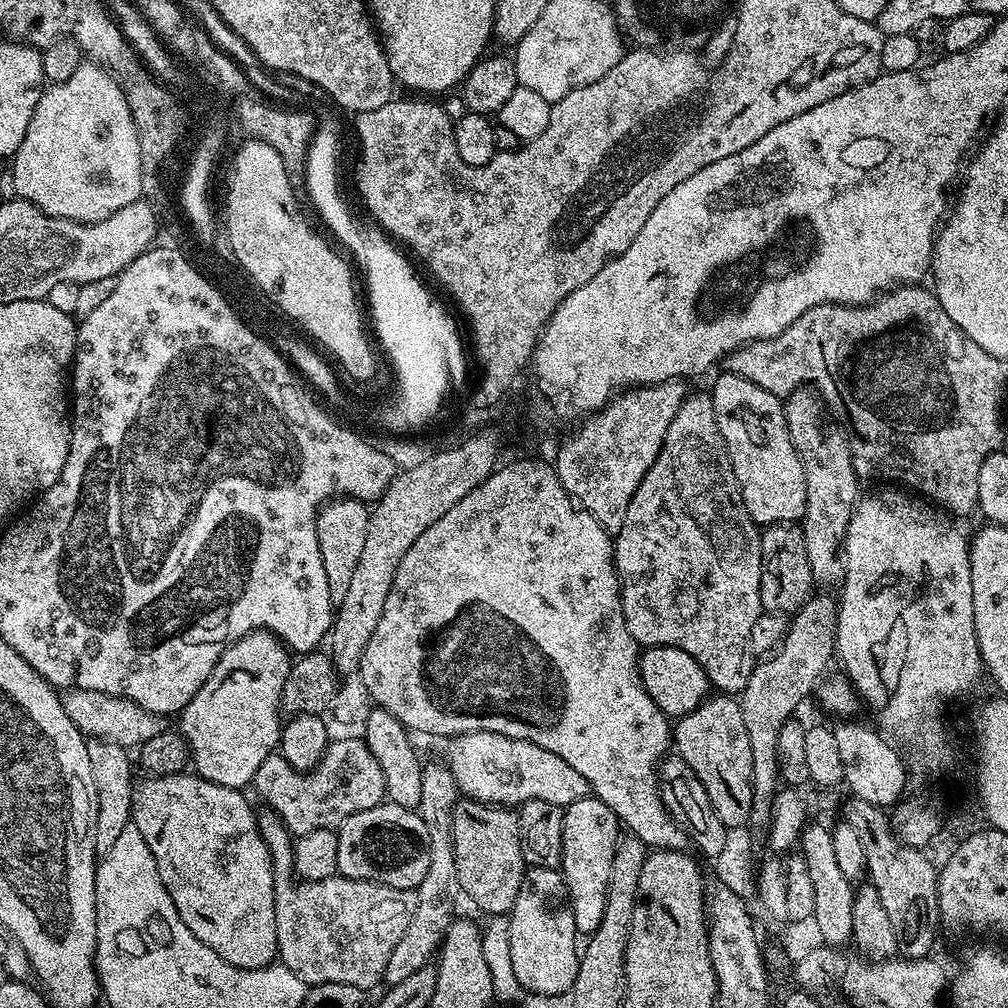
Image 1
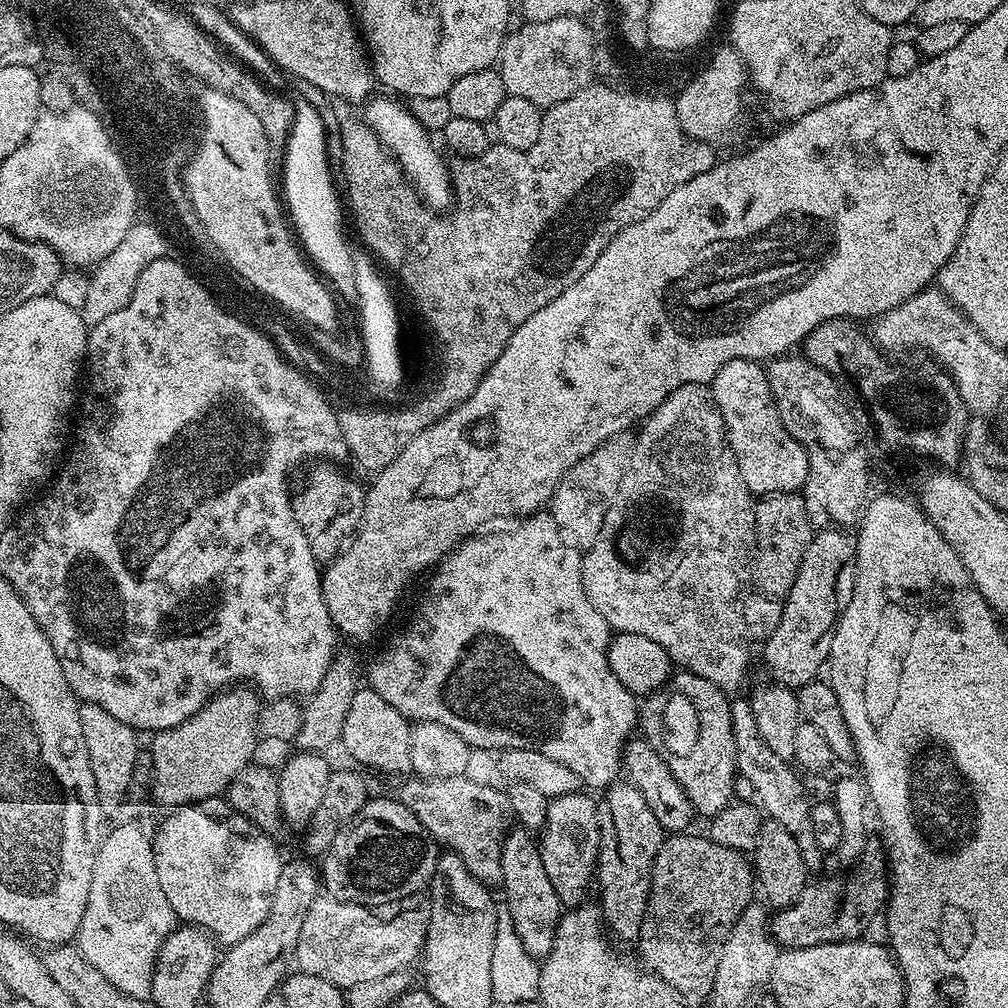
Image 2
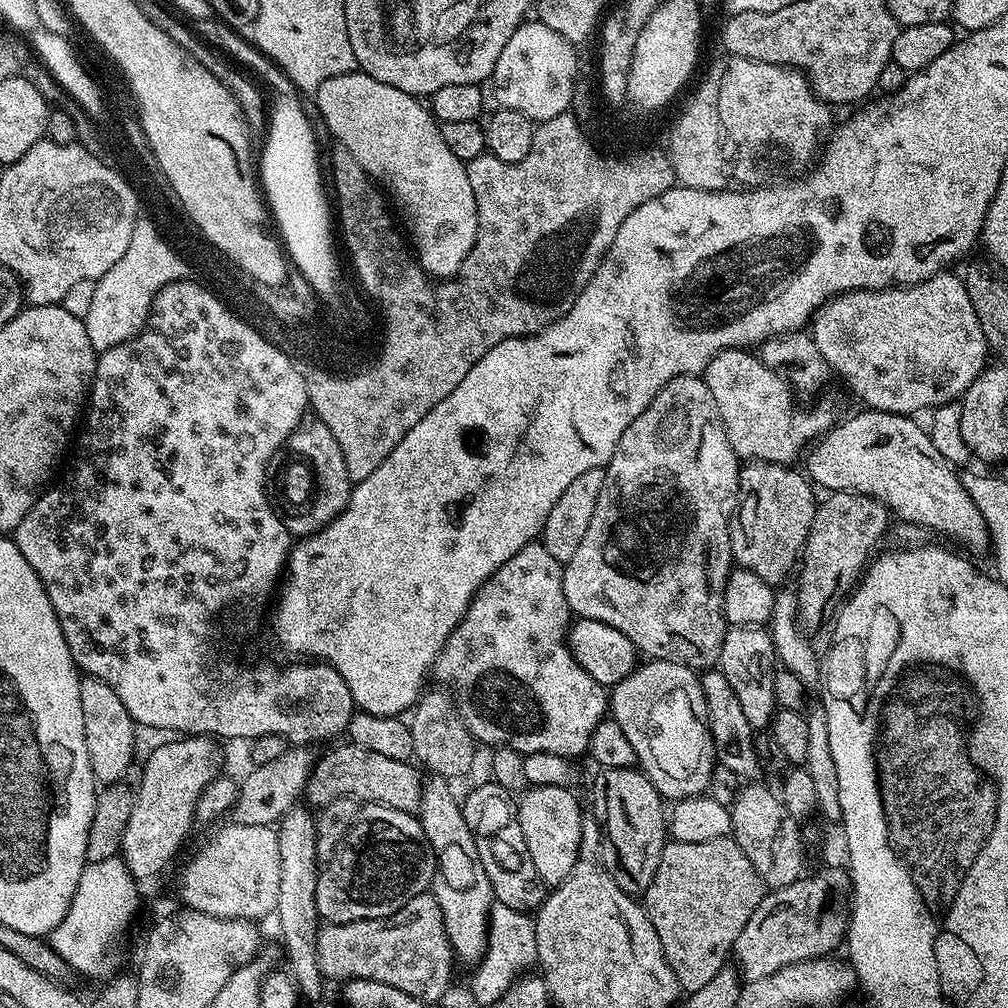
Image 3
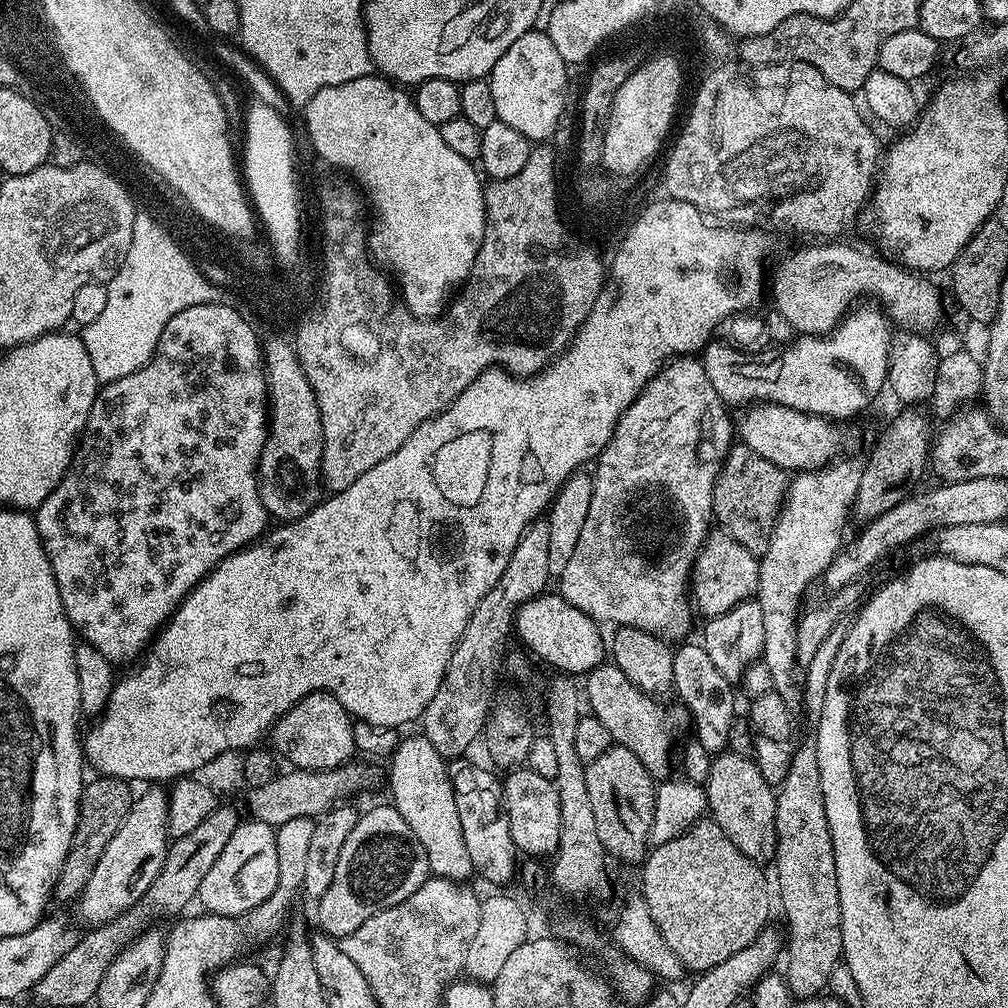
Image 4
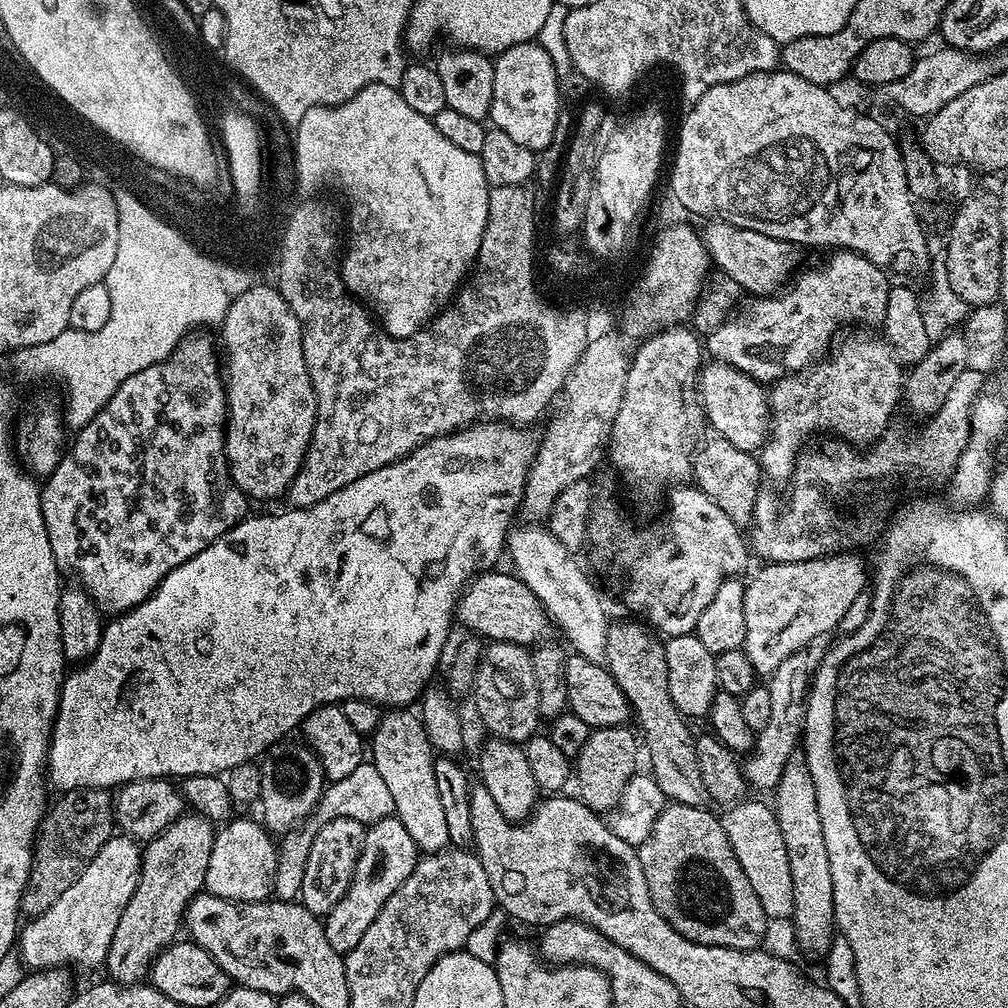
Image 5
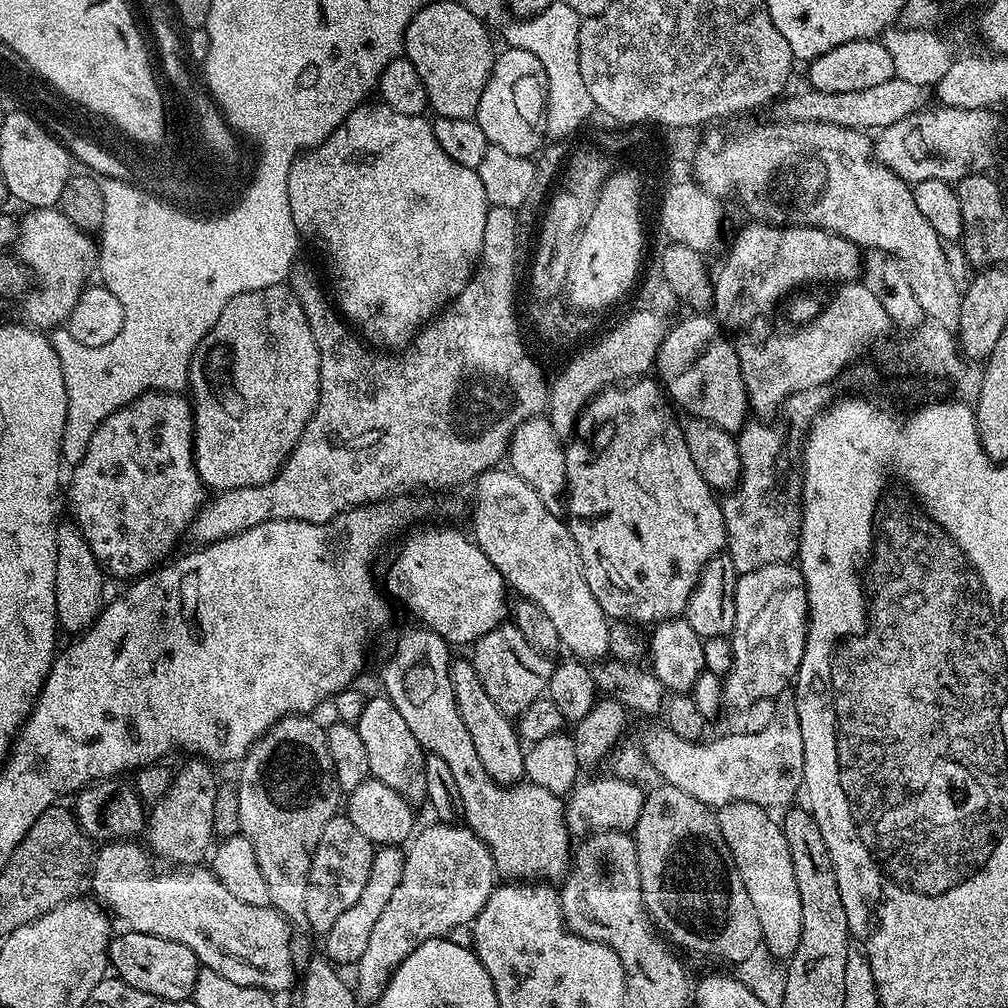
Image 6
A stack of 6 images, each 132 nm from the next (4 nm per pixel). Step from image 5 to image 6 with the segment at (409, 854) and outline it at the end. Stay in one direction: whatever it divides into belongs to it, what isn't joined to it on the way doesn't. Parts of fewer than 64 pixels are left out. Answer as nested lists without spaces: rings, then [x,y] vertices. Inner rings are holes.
[[[380,846],[373,851],[370,878],[366,878],[366,887],[363,888],[362,895],[358,897],[358,902],[354,902],[354,906],[350,906],[350,910],[345,910],[334,921],[334,926],[330,926],[330,930],[323,933],[322,952],[333,964],[355,966],[362,958],[362,953],[366,950],[366,942],[370,942],[370,933],[374,931],[374,922],[378,922],[378,917],[381,916],[386,902],[390,902],[390,897],[393,896],[398,882],[402,882],[404,854],[405,849],[400,846]]]

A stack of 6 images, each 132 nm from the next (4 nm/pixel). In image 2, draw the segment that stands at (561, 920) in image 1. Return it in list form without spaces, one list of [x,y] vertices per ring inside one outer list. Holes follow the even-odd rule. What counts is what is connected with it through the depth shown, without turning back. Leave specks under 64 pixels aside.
[[[513,827],[504,838],[502,876],[504,878],[502,896],[507,901],[510,914],[513,915],[514,930],[521,938],[525,950],[532,958],[547,956],[554,942],[556,924],[562,915],[562,905],[558,894],[554,894],[554,886],[550,886],[546,866],[542,866],[537,837],[525,828]]]

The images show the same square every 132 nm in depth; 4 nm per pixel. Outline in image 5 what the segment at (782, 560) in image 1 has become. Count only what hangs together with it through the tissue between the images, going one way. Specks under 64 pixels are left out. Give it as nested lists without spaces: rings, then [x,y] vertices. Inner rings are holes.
[[[719,438],[711,439],[705,439],[692,457],[692,476],[695,487],[703,490],[712,499],[714,506],[718,506],[718,510],[726,513],[726,518],[730,518],[741,526],[751,525],[754,506],[761,499],[760,461],[753,453],[738,450],[738,446],[730,446],[730,442]]]

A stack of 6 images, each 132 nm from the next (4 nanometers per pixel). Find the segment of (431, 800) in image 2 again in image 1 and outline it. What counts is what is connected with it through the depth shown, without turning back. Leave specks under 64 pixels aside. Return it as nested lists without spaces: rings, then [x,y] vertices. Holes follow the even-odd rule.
[[[461,799],[452,812],[454,862],[458,865],[460,890],[467,892],[480,907],[481,913],[502,916],[511,913],[522,886],[526,865],[522,858],[522,842],[518,842],[518,818],[511,807],[482,804],[478,800]]]

